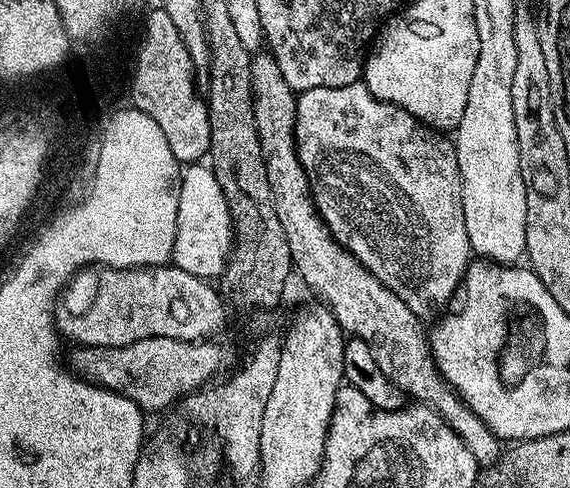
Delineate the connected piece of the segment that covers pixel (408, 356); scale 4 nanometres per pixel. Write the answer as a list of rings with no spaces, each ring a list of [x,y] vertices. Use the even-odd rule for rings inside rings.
[[[259,52],[250,59],[251,95],[253,96],[253,120],[257,126],[257,140],[261,144],[261,156],[265,164],[265,176],[269,178],[271,200],[275,205],[277,220],[285,232],[285,240],[289,244],[291,265],[294,273],[303,277],[303,282],[320,298],[322,305],[330,310],[344,335],[360,338],[373,352],[373,360],[377,360],[377,368],[385,372],[387,379],[395,385],[396,391],[402,392],[408,399],[416,403],[432,406],[457,433],[462,435],[463,442],[480,459],[498,459],[501,454],[501,439],[468,408],[466,402],[451,389],[442,374],[435,366],[435,359],[425,345],[425,336],[419,332],[420,319],[401,301],[385,284],[381,284],[375,276],[368,272],[344,246],[339,245],[329,228],[323,223],[323,217],[317,213],[315,201],[311,198],[311,189],[307,184],[299,153],[295,150],[295,107],[296,91],[285,84],[281,70],[277,68],[277,60],[269,52]]]

